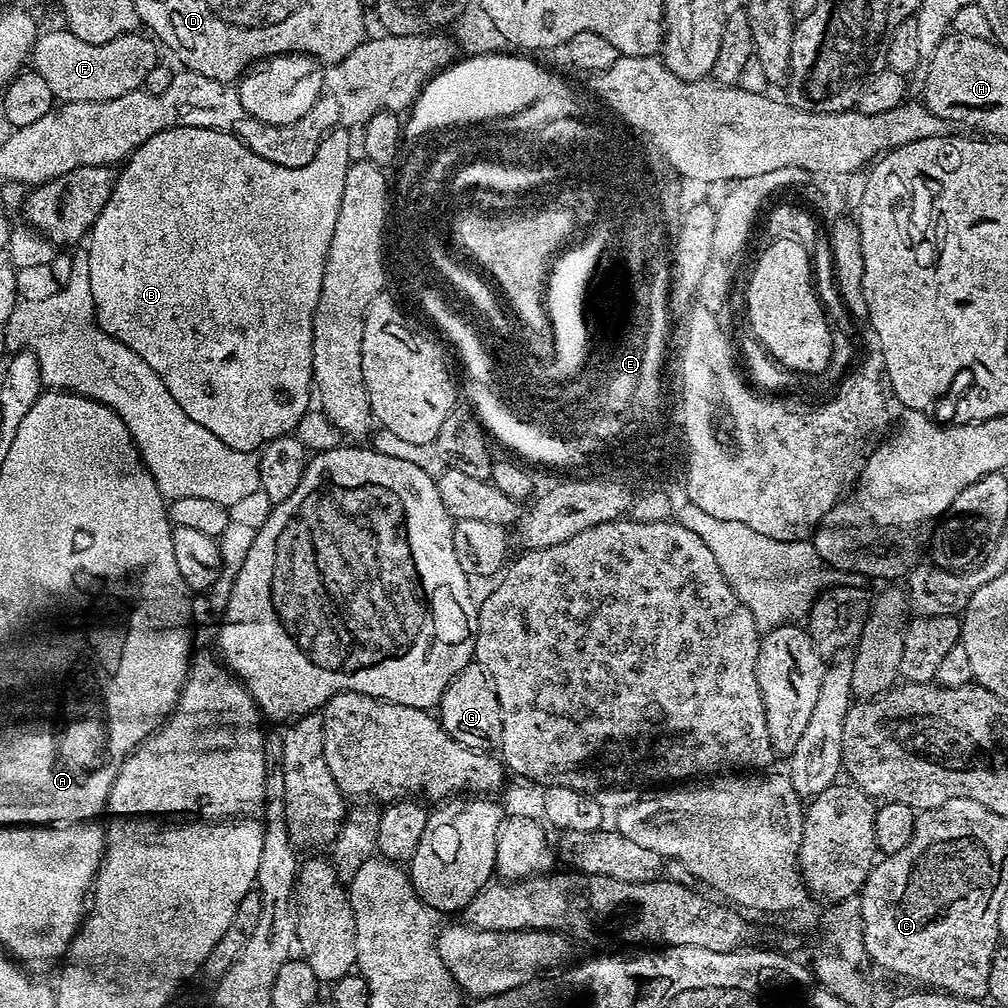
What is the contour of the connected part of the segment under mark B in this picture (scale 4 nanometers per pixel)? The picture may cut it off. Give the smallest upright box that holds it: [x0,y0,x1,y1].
[86,128,354,452]

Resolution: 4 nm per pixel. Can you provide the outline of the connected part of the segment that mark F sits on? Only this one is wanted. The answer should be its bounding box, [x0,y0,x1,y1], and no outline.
[30,31,158,102]

